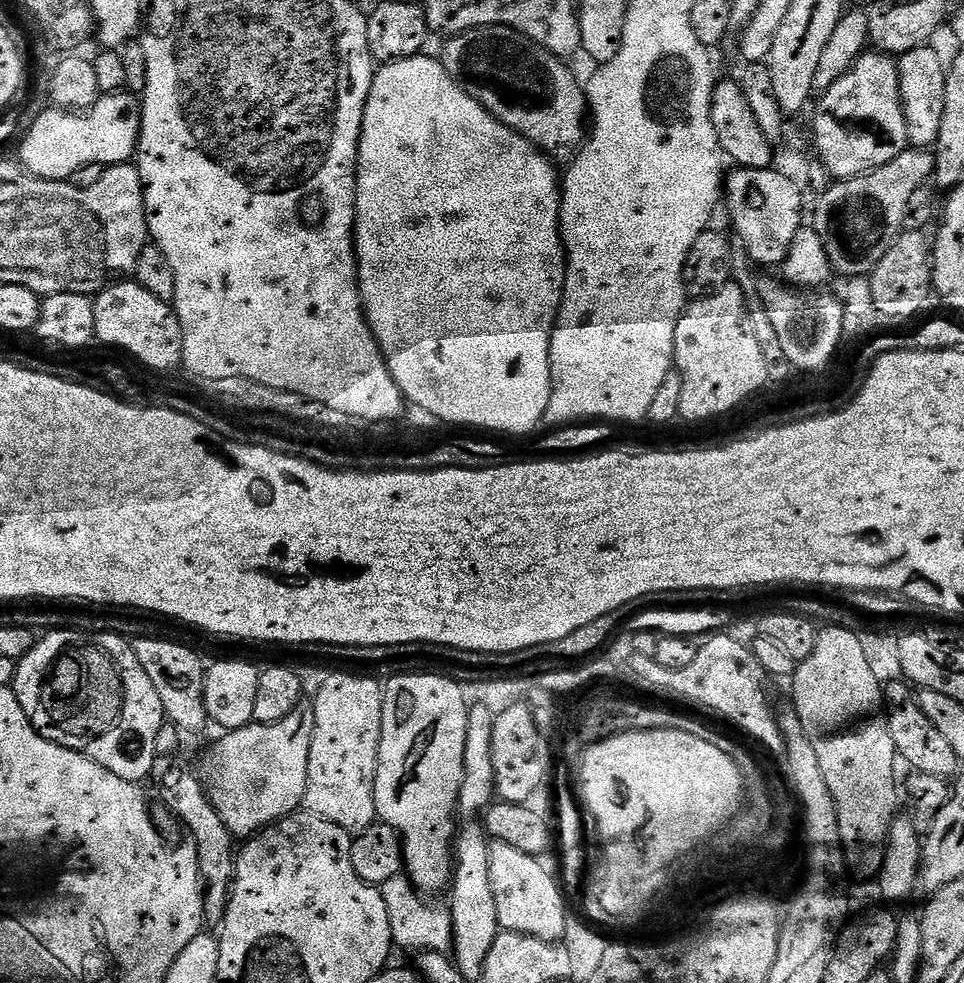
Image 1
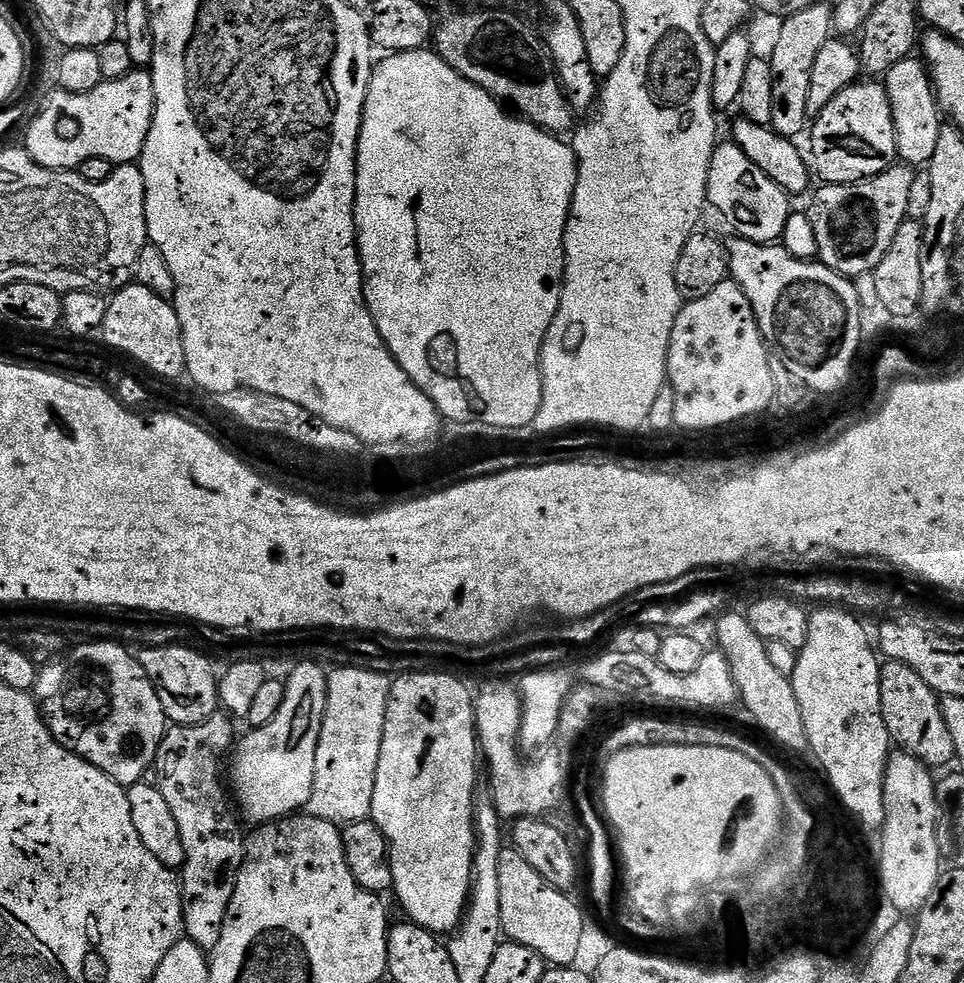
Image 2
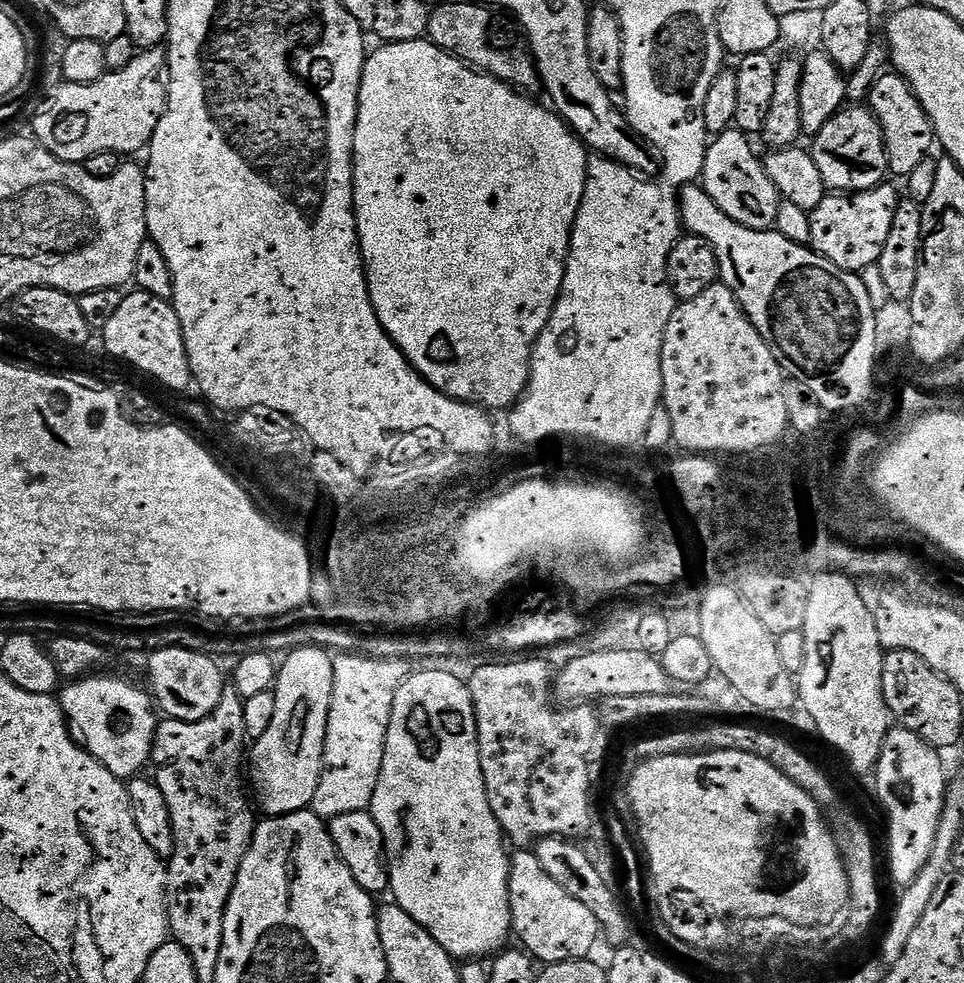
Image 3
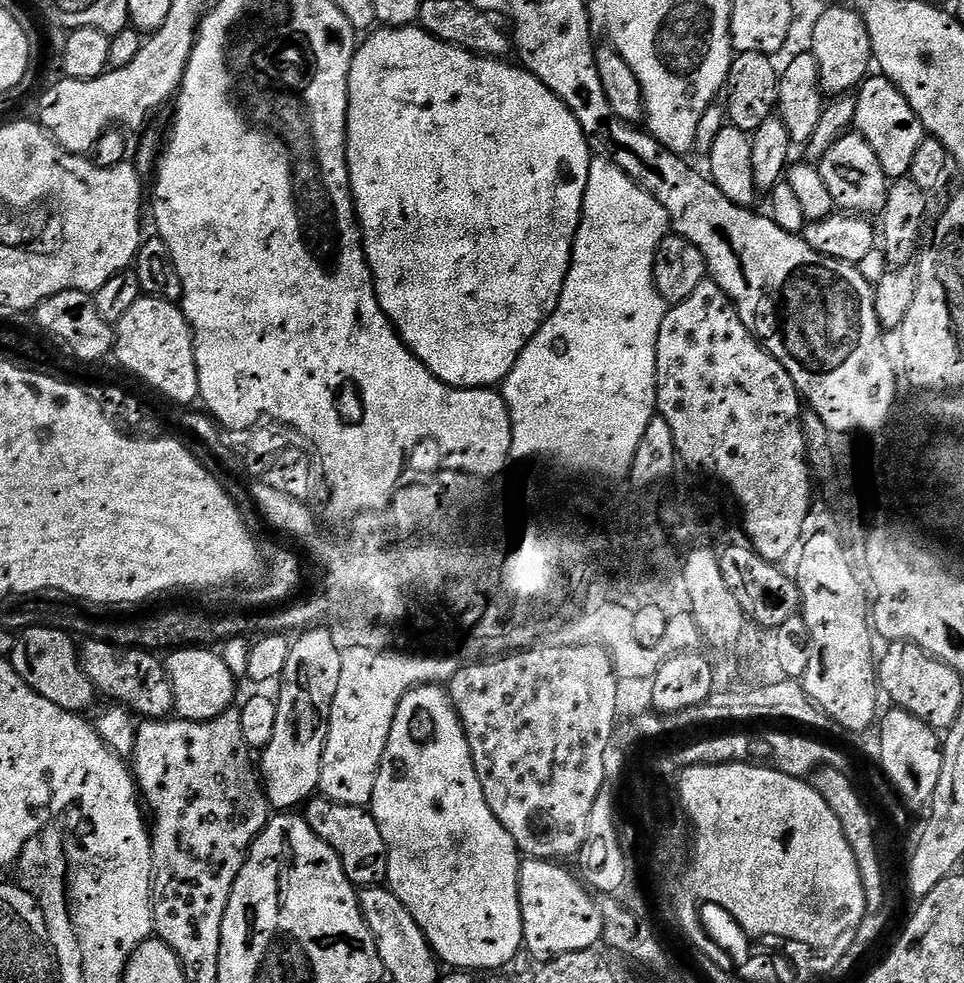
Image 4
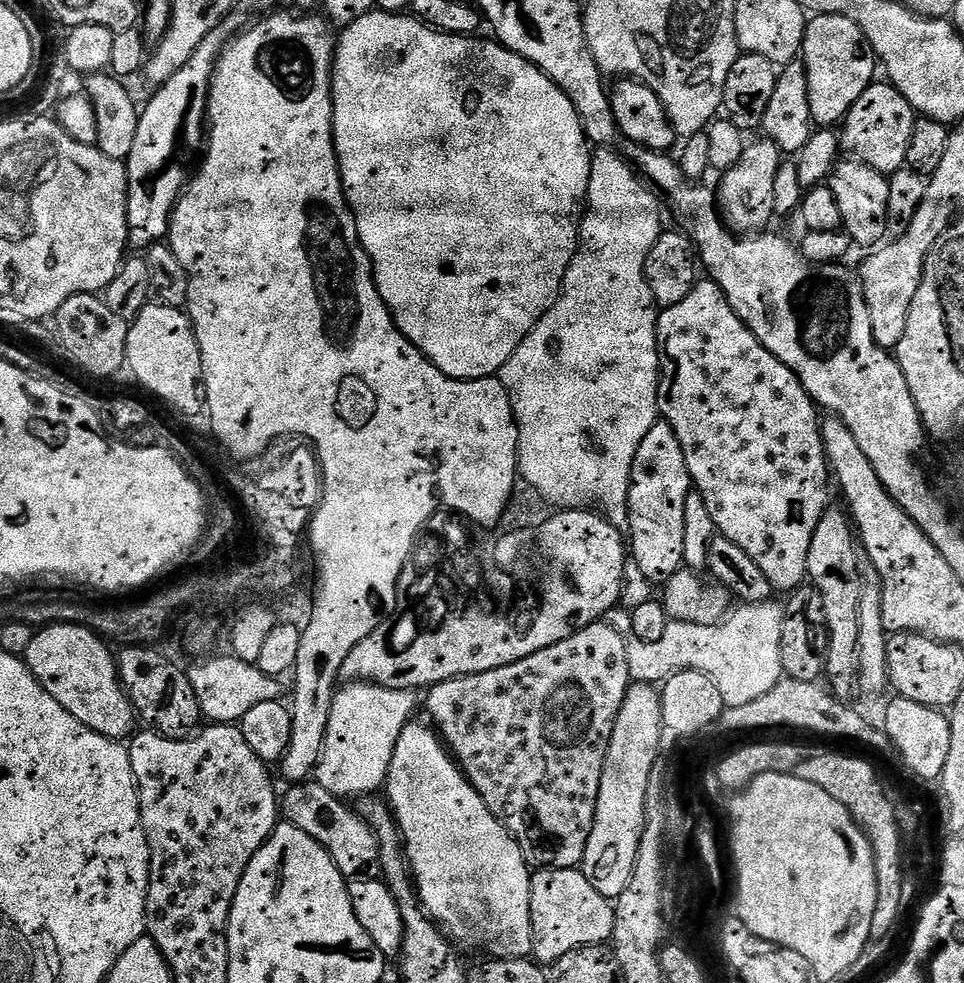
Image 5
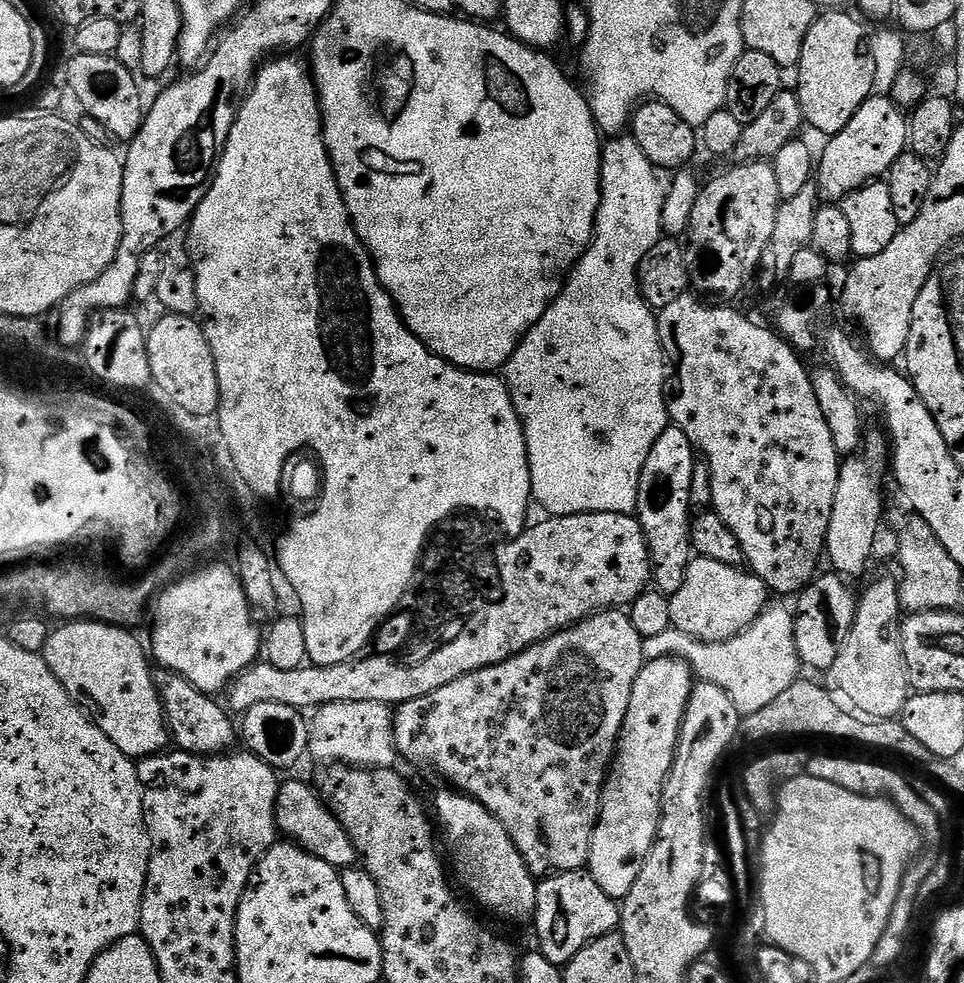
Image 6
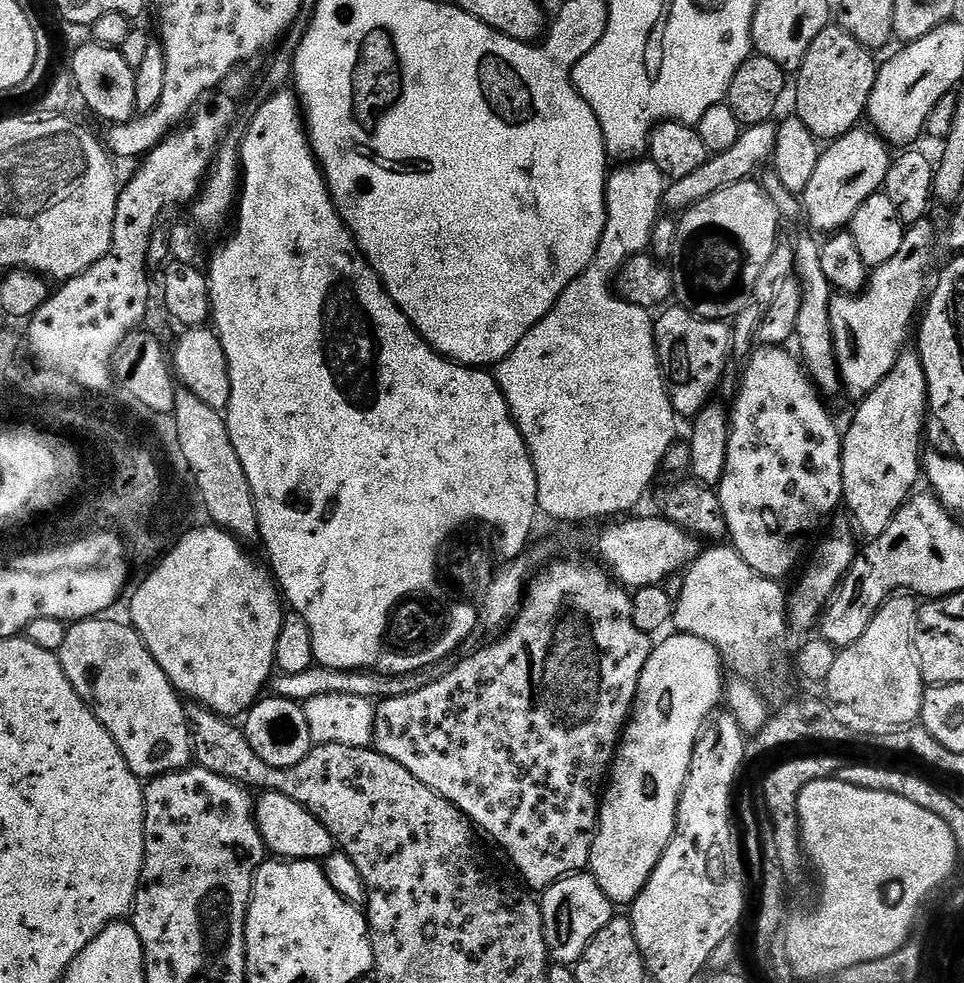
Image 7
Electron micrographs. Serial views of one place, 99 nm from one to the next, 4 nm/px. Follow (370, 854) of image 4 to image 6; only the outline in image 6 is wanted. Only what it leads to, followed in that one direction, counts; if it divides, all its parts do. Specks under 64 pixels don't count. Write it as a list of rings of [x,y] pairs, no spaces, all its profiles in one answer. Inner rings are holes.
[[[286,779],[281,783],[276,799],[276,827],[281,837],[314,854],[314,858],[322,858],[322,862],[334,869],[351,868],[357,863],[356,847],[350,834],[346,834],[342,822],[338,822],[311,783]]]

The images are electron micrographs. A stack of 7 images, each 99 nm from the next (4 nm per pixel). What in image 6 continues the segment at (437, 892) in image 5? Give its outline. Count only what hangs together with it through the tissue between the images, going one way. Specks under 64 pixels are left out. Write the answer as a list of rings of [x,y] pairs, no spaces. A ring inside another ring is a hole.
[[[444,790],[444,791],[448,791],[448,792],[440,792],[436,796],[436,812],[435,812],[435,808],[434,808],[434,820],[435,820],[435,823],[438,825],[439,831],[442,833],[443,847],[444,847],[444,844],[445,844],[446,847],[448,847],[448,856],[449,857],[447,856],[447,859],[450,861],[450,868],[451,868],[451,871],[454,873],[454,876],[455,876],[454,871],[456,871],[456,876],[457,876],[458,879],[460,879],[461,886],[464,887],[465,890],[468,891],[469,894],[472,895],[473,898],[476,899],[477,902],[480,903],[481,906],[484,907],[486,911],[493,912],[494,915],[501,916],[501,918],[504,919],[504,920],[528,920],[528,921],[531,921],[533,919],[533,917],[535,917],[535,914],[536,914],[536,889],[538,887],[538,880],[537,880],[537,877],[533,876],[530,869],[526,866],[526,862],[522,858],[522,854],[518,854],[518,846],[514,846],[514,842],[510,838],[510,834],[506,834],[506,830],[502,826],[502,822],[498,822],[498,818],[494,818],[494,814],[490,814],[490,810],[486,810],[486,806],[482,806],[480,803],[478,803],[476,801],[476,799],[474,797],[465,796],[463,792],[457,792],[455,790]]]

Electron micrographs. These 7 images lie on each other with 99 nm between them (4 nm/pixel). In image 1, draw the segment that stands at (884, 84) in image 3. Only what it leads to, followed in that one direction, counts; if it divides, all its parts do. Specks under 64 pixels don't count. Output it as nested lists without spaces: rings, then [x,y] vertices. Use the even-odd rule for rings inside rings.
[[[932,46],[903,52],[896,66],[900,79],[902,110],[906,114],[906,134],[911,147],[931,149],[938,142],[938,130],[942,127],[942,114],[946,103],[946,60]]]

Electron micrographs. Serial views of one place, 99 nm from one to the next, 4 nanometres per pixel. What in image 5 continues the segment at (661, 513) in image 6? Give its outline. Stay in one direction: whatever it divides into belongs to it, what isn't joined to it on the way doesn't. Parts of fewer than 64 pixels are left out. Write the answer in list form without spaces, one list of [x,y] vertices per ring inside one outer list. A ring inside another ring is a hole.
[[[663,418],[657,419],[654,426],[650,426],[649,433],[646,438],[642,438],[642,446],[638,446],[638,454],[634,454],[634,466],[632,467],[632,484],[628,488],[628,523],[626,525],[626,536],[630,541],[630,560],[636,568],[649,580],[652,584],[664,586],[668,580],[674,578],[676,574],[685,567],[684,551],[685,551],[685,505],[687,496],[693,492],[692,479],[690,478],[690,470],[686,470],[686,454],[682,454],[682,445],[678,442],[678,434],[674,434],[674,426],[670,426]],[[647,544],[664,544],[664,552],[656,552],[653,556],[648,556],[644,560],[644,547]]]

